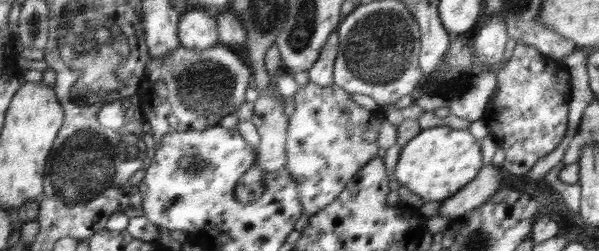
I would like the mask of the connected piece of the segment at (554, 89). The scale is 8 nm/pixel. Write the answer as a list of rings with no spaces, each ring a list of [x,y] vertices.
[[[517,43],[510,46],[506,56],[507,64],[496,73],[497,89],[481,120],[489,125],[490,133],[497,140],[499,147],[504,149],[505,159],[501,166],[505,172],[511,175],[526,175],[541,157],[551,153],[566,136],[571,101],[570,75],[562,60],[542,54],[531,45]]]

